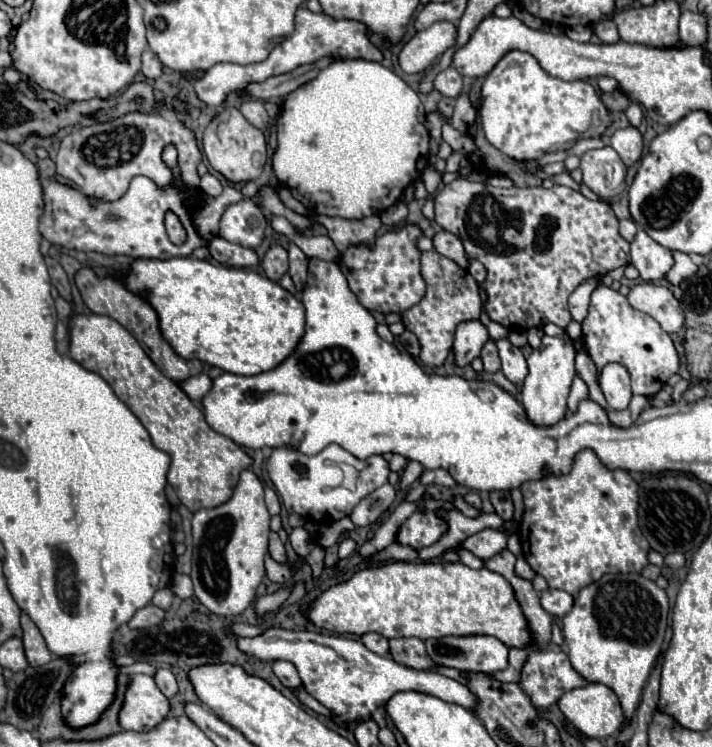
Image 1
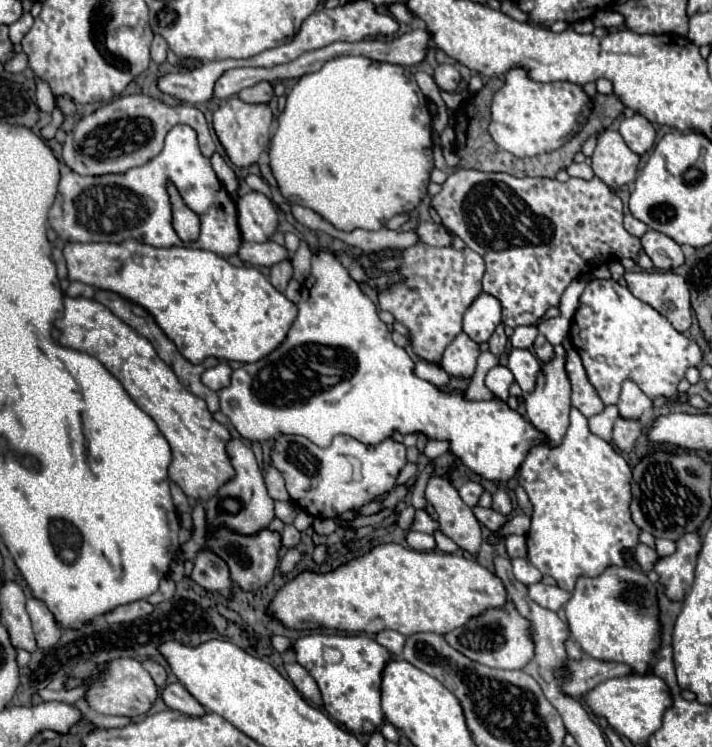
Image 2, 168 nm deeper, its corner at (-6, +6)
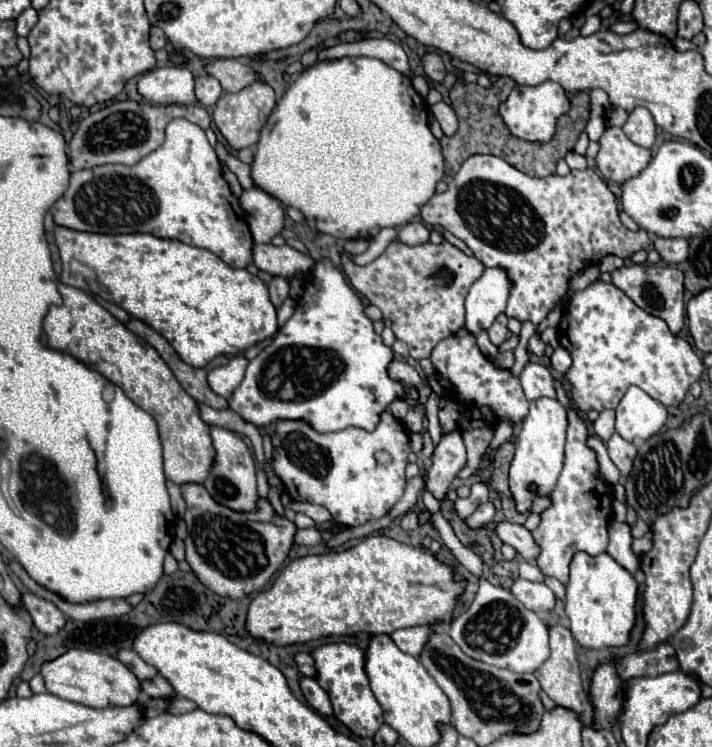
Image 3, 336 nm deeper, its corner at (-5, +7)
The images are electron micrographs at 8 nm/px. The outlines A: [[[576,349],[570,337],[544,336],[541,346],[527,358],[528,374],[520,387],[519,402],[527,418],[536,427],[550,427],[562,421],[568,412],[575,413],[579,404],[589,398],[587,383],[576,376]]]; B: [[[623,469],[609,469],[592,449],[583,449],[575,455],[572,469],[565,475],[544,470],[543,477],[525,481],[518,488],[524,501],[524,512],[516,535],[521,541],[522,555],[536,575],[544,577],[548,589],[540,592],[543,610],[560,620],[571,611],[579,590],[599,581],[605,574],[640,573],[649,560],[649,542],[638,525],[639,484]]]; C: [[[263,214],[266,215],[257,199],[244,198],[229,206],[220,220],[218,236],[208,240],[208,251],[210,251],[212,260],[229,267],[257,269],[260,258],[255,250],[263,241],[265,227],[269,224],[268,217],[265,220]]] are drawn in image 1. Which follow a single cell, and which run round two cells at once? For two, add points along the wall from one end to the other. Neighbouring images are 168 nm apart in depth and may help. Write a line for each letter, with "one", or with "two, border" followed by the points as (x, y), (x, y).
A: two, border (575, 375), (572, 378), (567, 395), (568, 411)
B: two, border (548, 588), (559, 588), (573, 598)
C: two, border (218, 236), (220, 235), (231, 242), (255, 249)

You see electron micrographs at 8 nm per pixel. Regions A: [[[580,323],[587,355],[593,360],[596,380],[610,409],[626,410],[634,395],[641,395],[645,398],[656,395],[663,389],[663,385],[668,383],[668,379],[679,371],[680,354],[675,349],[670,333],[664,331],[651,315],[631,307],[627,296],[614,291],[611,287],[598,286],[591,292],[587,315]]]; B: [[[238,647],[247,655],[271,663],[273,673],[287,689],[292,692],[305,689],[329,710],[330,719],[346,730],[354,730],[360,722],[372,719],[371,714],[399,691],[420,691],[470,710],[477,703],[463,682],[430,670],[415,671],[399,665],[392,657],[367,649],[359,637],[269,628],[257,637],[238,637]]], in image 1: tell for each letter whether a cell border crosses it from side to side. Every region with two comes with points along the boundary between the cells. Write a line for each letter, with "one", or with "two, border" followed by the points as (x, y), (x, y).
A: two, border (597, 381), (600, 371), (609, 362), (618, 362), (628, 373), (631, 391), (634, 394)
B: two, border (271, 663), (277, 659), (284, 659), (290, 662), (298, 673), (302, 687)

